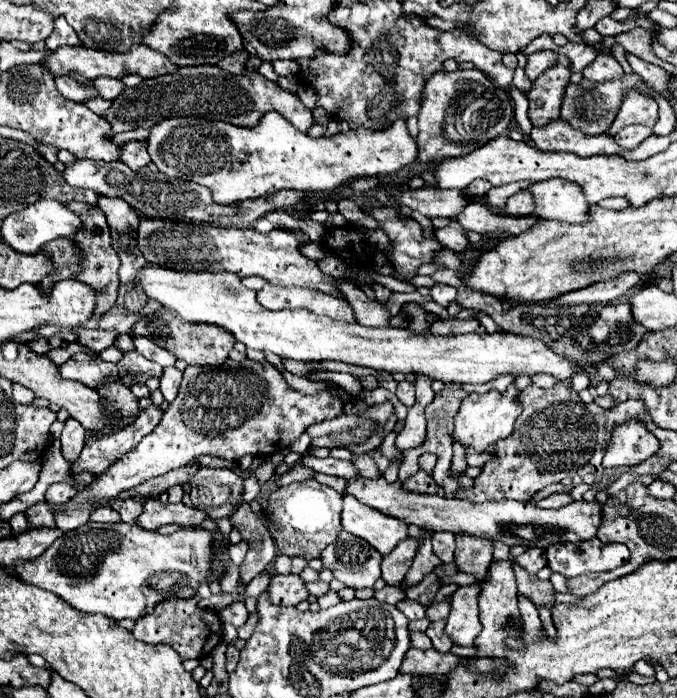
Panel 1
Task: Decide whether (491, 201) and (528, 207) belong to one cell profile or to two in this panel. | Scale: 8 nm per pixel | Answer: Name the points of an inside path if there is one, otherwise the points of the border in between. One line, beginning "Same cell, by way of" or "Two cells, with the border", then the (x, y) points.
Two cells, with the border (503, 212), (505, 209), (506, 202), (508, 201), (508, 198), (510, 196), (513, 196), (516, 192), (519, 192), (520, 190), (528, 189)

